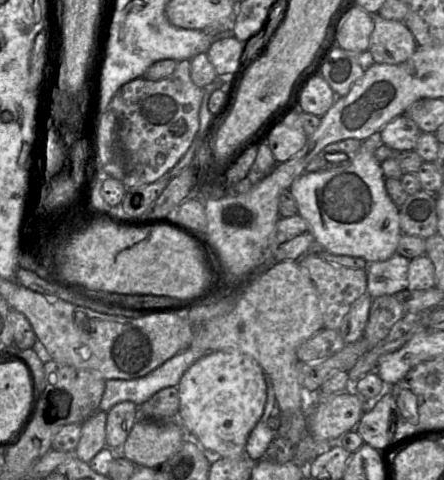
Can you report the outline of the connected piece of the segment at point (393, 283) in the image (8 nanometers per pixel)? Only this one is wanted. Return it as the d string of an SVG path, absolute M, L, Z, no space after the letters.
M395 253L389 259L368 262L367 293L373 298L383 295L394 295L408 289L408 270L411 260Z

